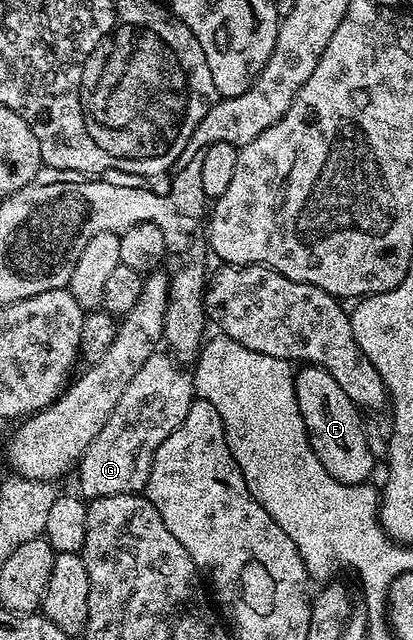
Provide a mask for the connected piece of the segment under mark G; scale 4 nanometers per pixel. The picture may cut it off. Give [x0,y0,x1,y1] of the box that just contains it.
[76,351,195,499]

